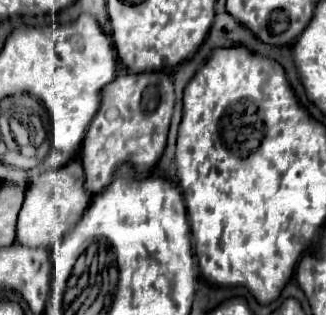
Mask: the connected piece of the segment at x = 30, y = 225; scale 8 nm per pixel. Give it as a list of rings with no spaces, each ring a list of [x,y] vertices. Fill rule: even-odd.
[[[71,161],[57,171],[41,173],[25,191],[25,203],[17,221],[17,243],[23,243],[25,247],[53,247],[73,229],[89,203],[91,197],[87,197],[79,161]]]

